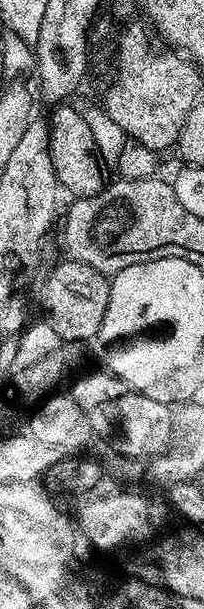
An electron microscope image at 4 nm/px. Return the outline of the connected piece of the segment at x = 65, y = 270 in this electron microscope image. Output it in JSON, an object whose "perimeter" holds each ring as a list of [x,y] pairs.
{"perimeter":[[[64,258],[62,262],[48,273],[43,283],[43,292],[39,295],[39,303],[43,306],[42,318],[69,345],[86,344],[94,339],[97,329],[101,329],[105,321],[111,279],[97,273],[97,269],[89,269],[89,265],[81,265],[81,261]]]}

